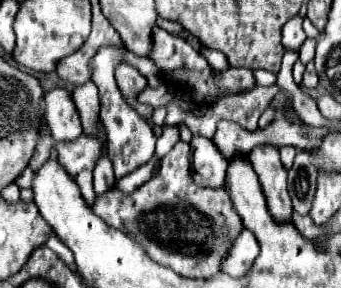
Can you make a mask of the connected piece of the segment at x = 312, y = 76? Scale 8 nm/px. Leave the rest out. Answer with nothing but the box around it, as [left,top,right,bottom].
[301,61,319,88]

